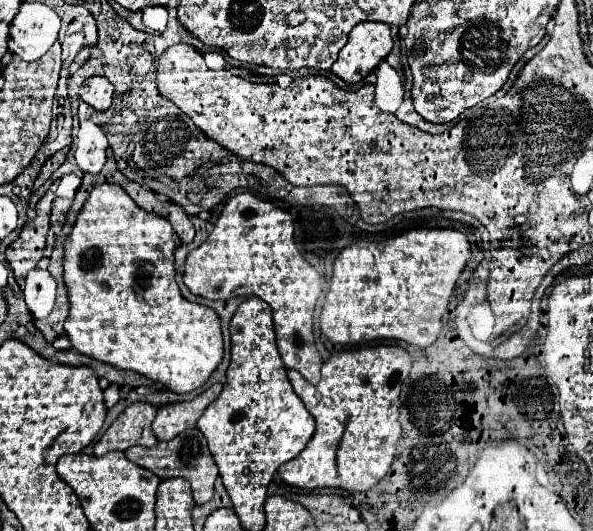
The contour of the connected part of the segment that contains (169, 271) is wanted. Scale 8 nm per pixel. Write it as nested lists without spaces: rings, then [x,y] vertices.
[[[97,185],[89,199],[85,201],[83,209],[79,211],[77,215],[77,221],[71,229],[71,233],[67,235],[65,239],[65,257],[63,257],[63,279],[65,279],[65,285],[67,285],[67,293],[69,293],[69,315],[65,319],[65,333],[67,333],[67,339],[71,341],[73,349],[77,349],[79,353],[87,355],[87,357],[93,357],[97,361],[103,361],[107,365],[113,365],[117,369],[131,369],[135,373],[141,373],[145,377],[149,377],[151,381],[159,381],[163,383],[169,391],[173,393],[191,393],[193,389],[201,387],[209,377],[211,373],[217,369],[221,357],[223,357],[223,335],[221,335],[221,321],[217,317],[217,313],[209,307],[203,307],[203,305],[197,305],[197,303],[191,303],[187,299],[181,297],[181,291],[175,283],[175,261],[173,261],[173,251],[175,251],[175,239],[173,239],[173,227],[167,219],[159,217],[159,215],[151,215],[143,209],[139,209],[135,205],[135,201],[119,187],[119,185]]]

